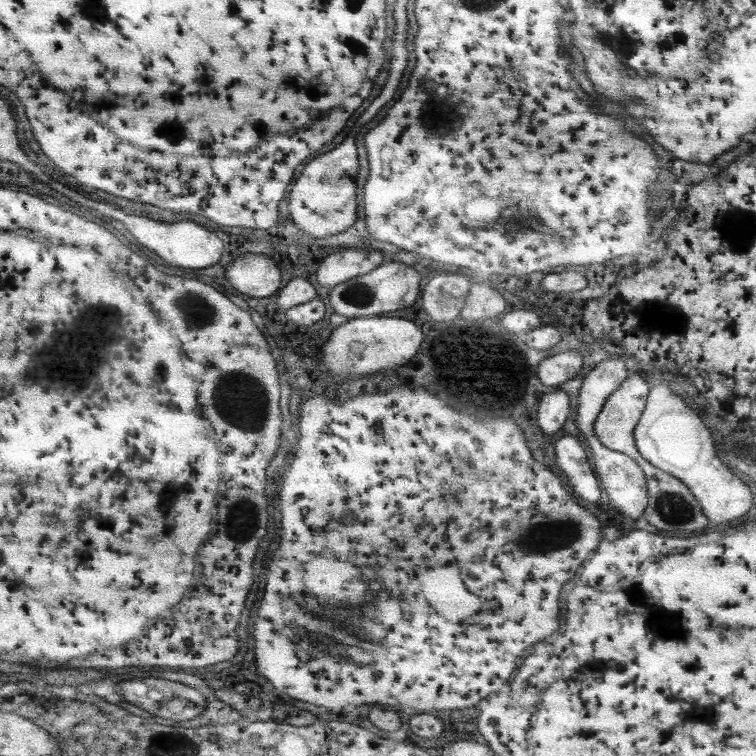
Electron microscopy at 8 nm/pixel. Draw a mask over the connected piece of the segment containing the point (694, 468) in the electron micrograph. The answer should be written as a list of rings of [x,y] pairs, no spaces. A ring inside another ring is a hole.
[[[663,384],[649,390],[644,409],[634,426],[633,438],[637,453],[651,466],[674,476],[689,489],[709,522],[725,524],[741,518],[751,508],[747,486],[719,462],[711,434],[699,422],[699,416],[695,416],[693,410]]]

